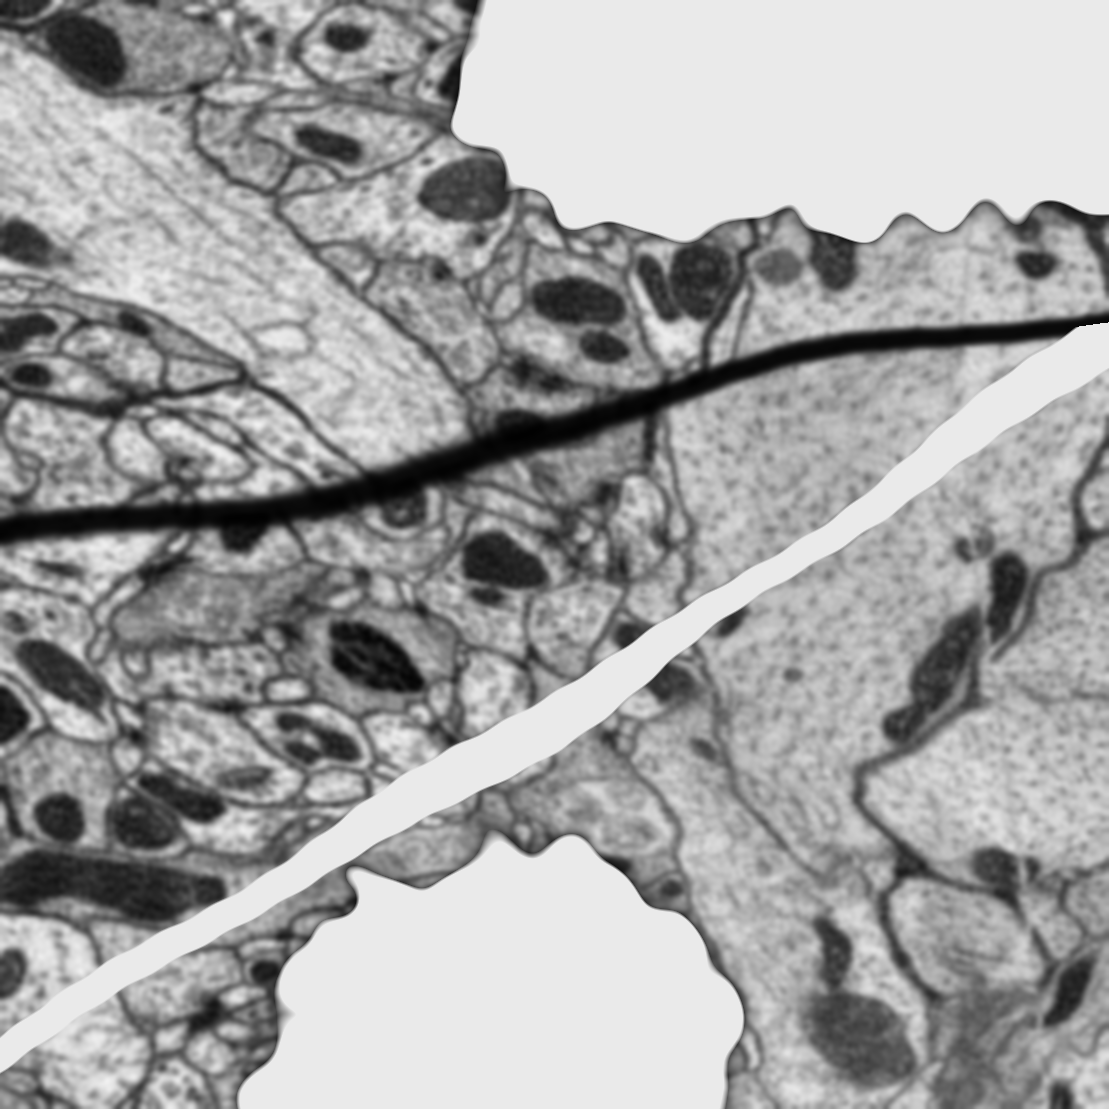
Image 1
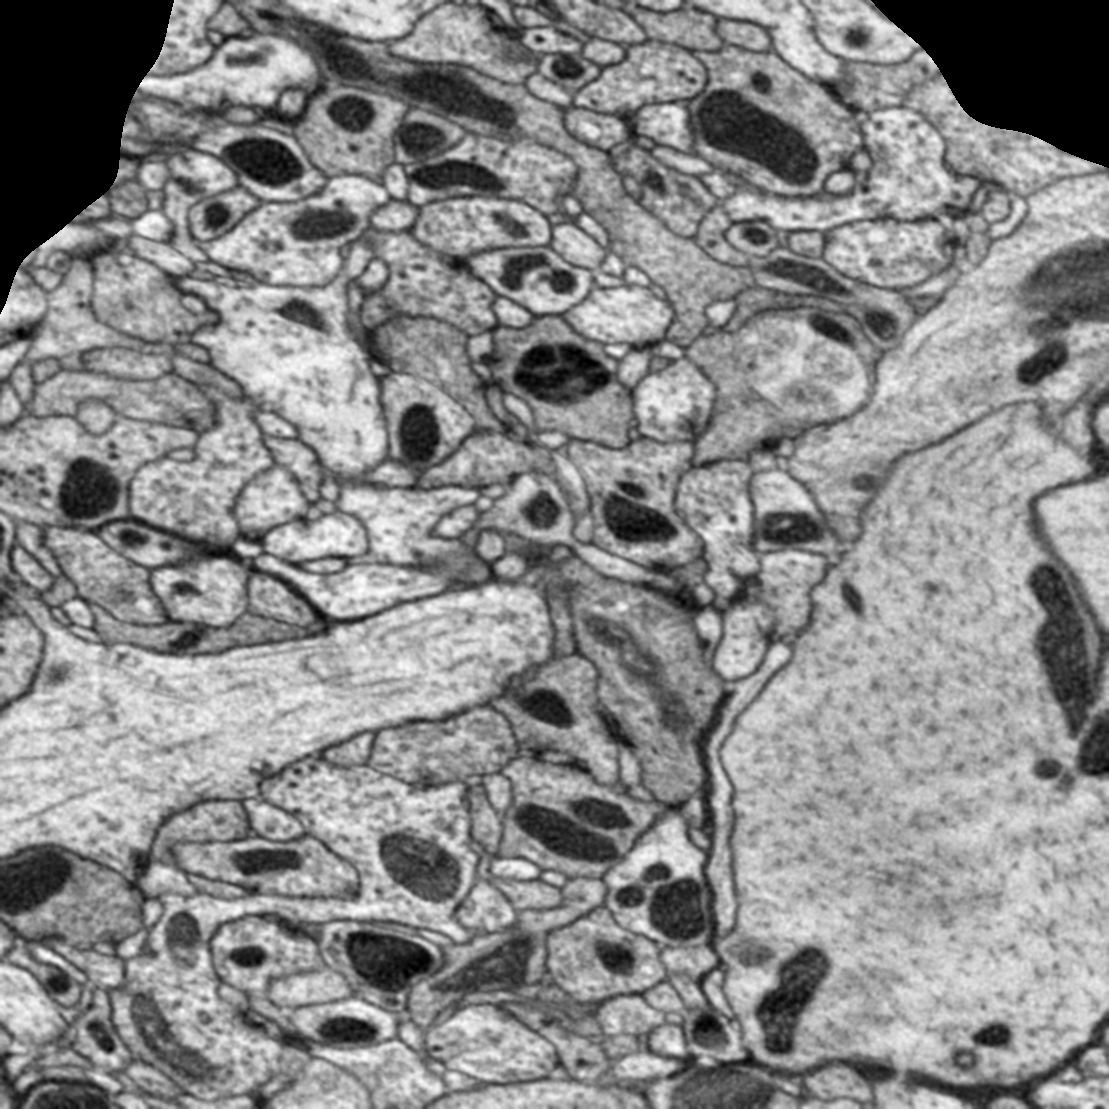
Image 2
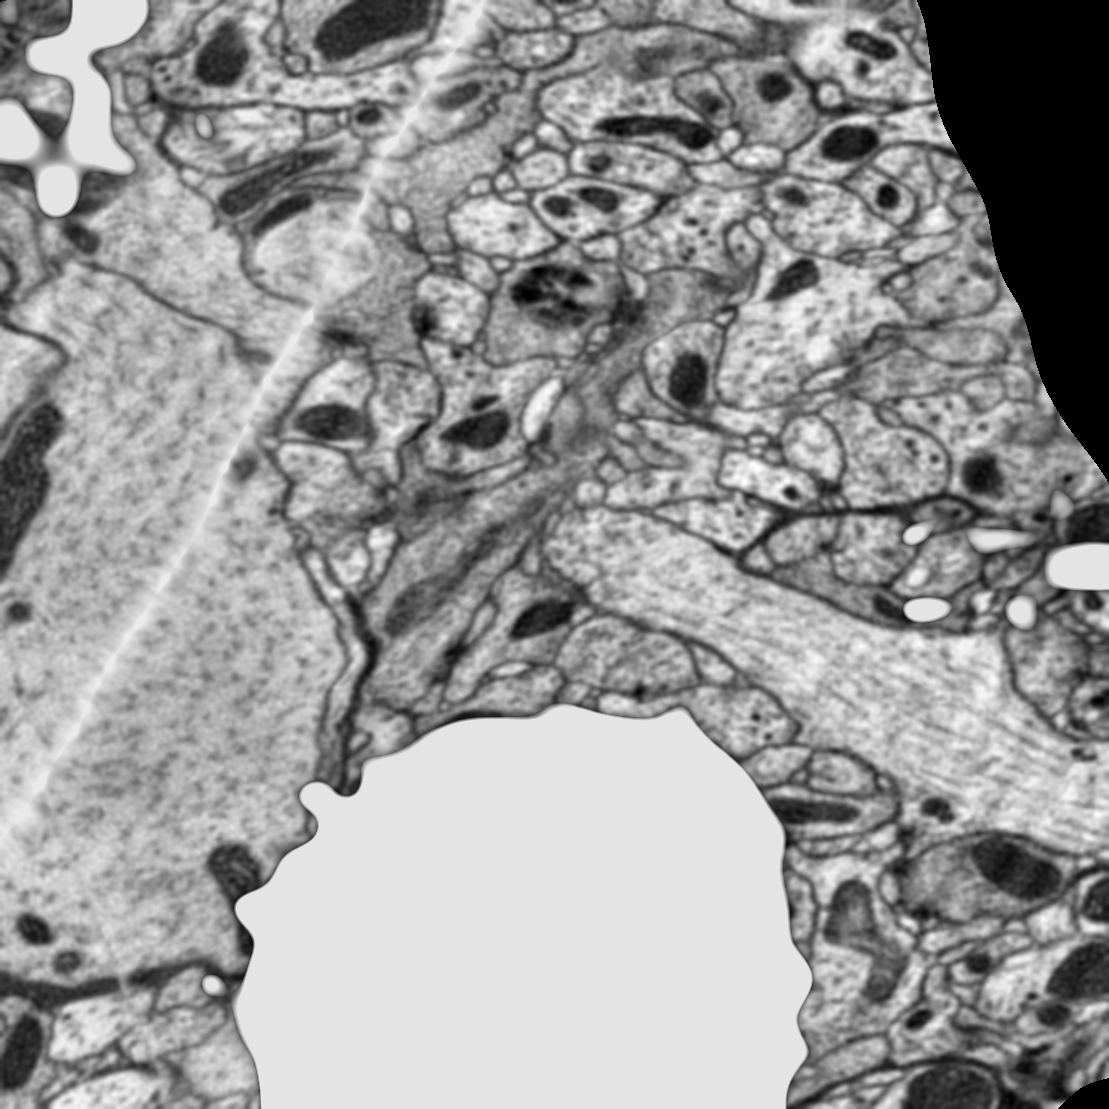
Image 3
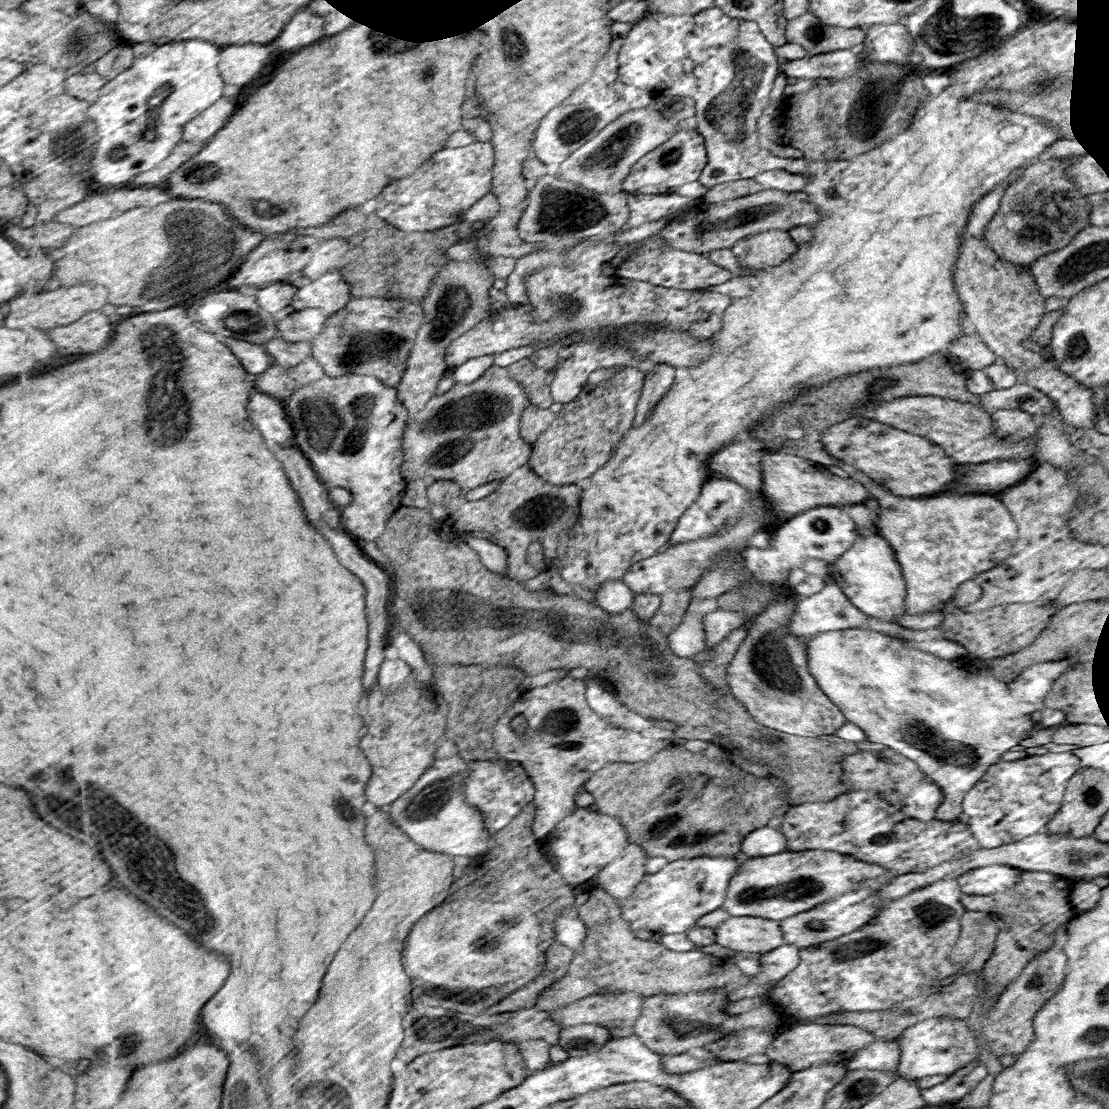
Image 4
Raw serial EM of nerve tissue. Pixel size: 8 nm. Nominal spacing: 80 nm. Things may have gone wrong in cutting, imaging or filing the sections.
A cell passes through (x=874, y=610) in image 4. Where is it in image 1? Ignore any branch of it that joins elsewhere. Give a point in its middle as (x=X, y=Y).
(x=131, y=452)

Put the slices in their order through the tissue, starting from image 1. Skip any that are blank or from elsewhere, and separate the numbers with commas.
1, 2, 3, 4

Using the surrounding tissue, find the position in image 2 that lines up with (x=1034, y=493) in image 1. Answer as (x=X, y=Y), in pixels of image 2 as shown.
(x=1101, y=844)

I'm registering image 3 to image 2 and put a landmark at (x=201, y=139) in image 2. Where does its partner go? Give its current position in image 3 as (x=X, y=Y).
(x=908, y=134)

